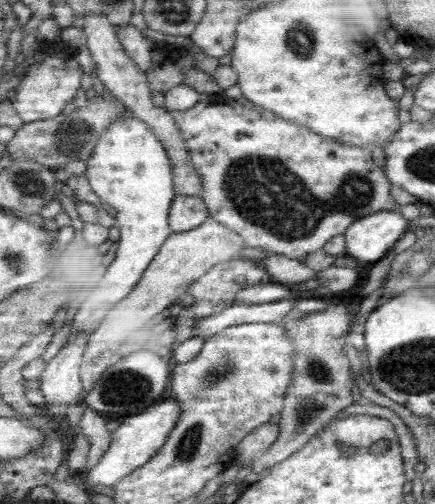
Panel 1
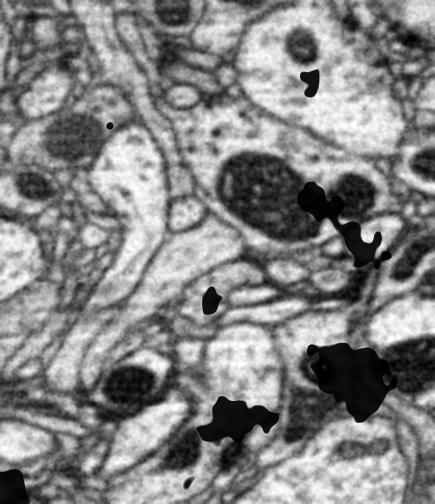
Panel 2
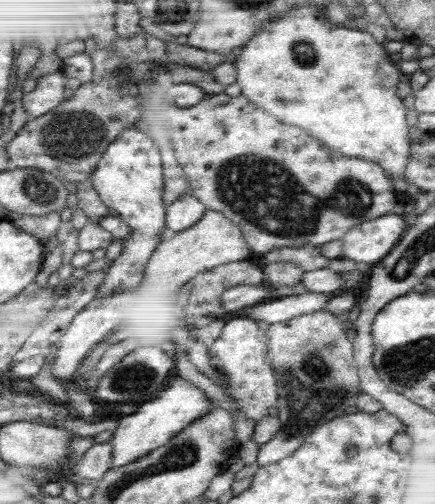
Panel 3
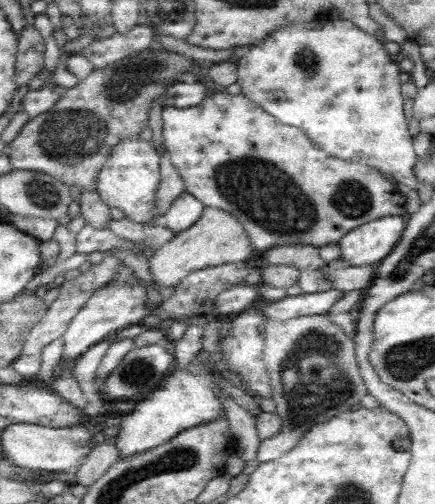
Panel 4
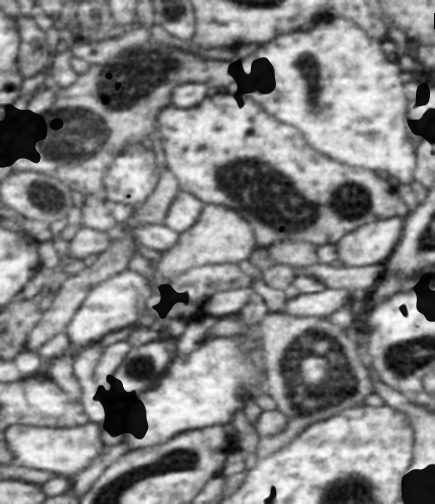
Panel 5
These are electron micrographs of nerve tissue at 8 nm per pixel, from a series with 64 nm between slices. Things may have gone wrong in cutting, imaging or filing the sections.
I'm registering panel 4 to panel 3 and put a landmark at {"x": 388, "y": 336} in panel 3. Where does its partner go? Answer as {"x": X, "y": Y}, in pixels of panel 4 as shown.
{"x": 388, "y": 336}

